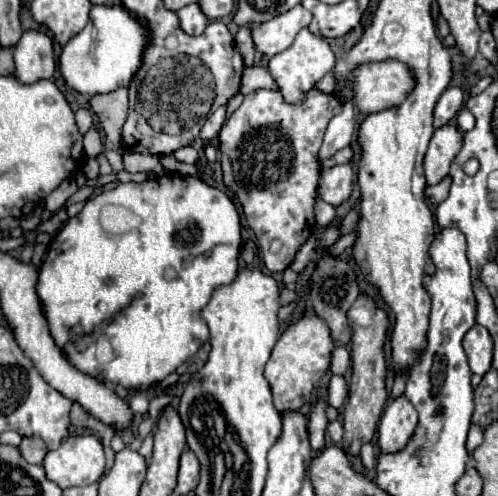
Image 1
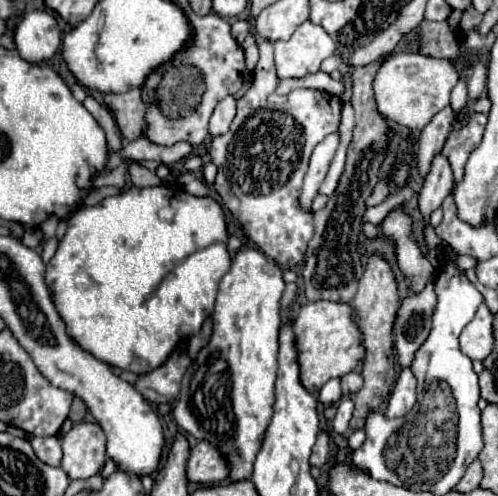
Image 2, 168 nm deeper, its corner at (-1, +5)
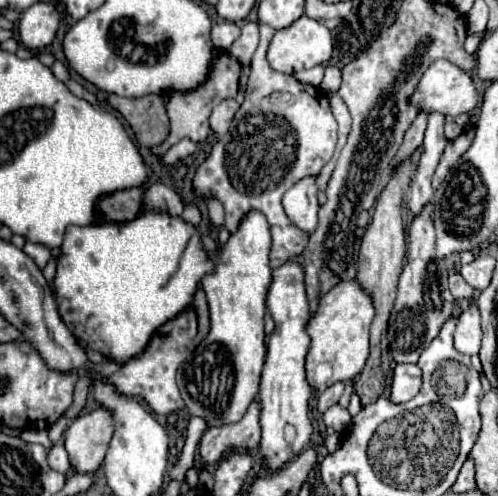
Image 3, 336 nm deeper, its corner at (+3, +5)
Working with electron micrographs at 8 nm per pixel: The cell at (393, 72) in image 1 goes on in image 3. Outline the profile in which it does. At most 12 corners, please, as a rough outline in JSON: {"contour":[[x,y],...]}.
{"contour":[[434,61],[410,103],[426,113],[472,113],[472,77]]}

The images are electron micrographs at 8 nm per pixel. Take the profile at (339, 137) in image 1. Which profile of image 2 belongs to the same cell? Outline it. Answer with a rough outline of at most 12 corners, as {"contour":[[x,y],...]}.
{"contour":[[340,131],[316,145],[300,207],[310,211],[340,145]]}

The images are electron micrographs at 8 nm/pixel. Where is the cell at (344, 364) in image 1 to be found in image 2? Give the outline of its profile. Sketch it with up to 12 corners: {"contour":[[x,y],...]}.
{"contour":[[352,371],[342,377],[344,395],[362,387],[362,375]]}

